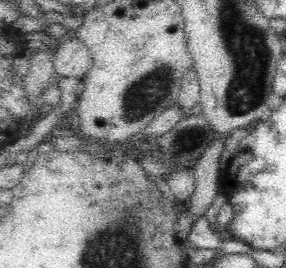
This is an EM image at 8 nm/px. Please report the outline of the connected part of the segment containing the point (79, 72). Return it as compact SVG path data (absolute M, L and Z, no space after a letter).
M70 36L61 41L54 57L54 71L59 77L72 77L77 82L91 65L91 52L83 41Z

